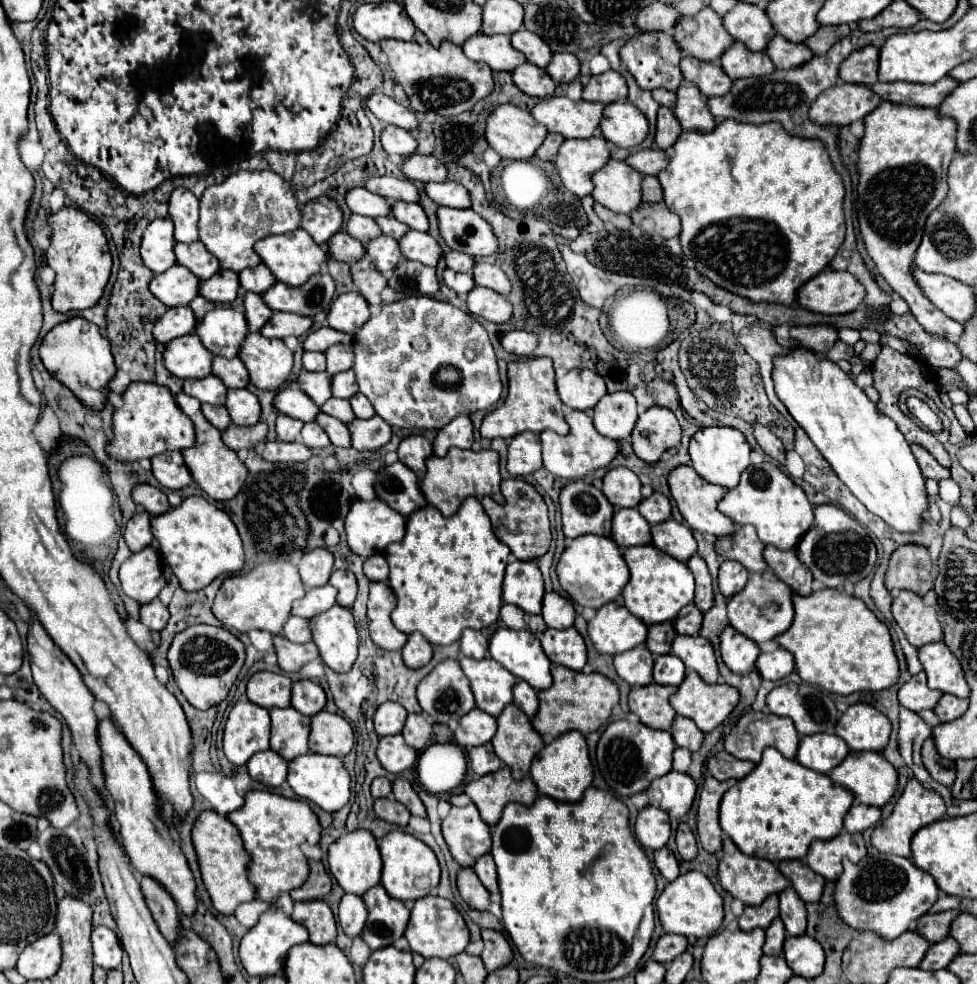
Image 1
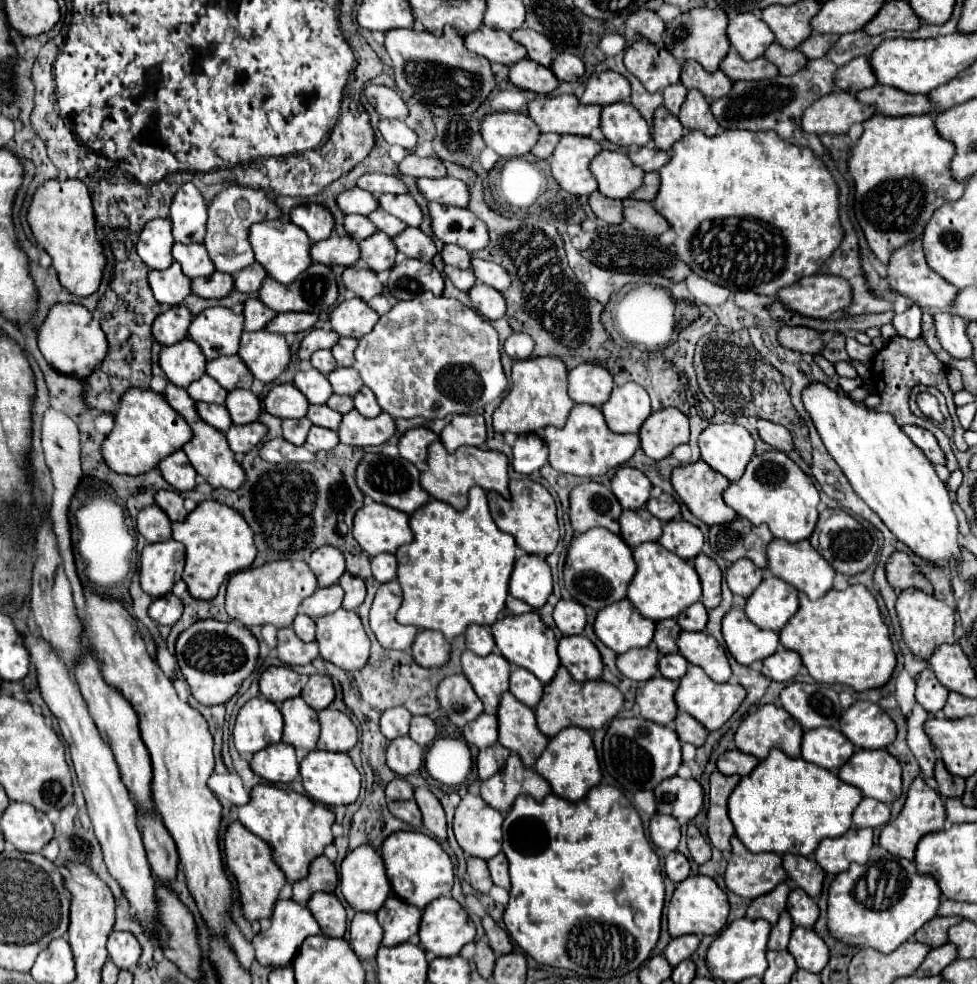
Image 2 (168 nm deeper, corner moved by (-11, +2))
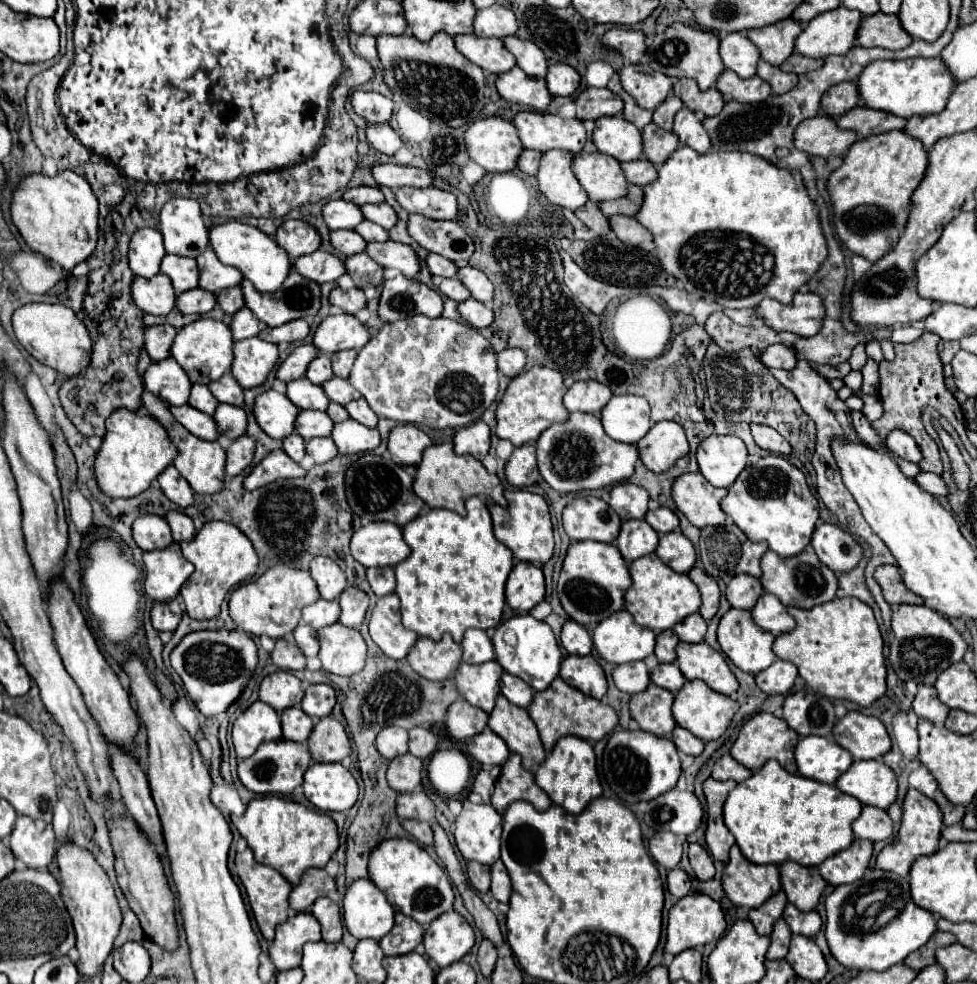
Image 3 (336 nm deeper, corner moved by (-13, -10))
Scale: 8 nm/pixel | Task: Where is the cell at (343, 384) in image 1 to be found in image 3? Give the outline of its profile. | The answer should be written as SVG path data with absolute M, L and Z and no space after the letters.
M338 376L330 378L328 382L324 382L322 388L324 388L324 392L328 394L328 398L330 398L332 402L342 404L342 406L346 406L348 402L352 402L352 400L356 400L356 398L360 396L360 394L350 386L350 380L338 378Z

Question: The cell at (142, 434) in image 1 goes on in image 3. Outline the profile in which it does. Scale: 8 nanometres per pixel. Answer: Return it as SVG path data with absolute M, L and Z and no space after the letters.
M114 410L106 420L106 434L102 448L96 456L96 480L98 486L112 498L130 498L142 494L150 482L174 462L174 444L166 438L160 422L154 422L146 412Z

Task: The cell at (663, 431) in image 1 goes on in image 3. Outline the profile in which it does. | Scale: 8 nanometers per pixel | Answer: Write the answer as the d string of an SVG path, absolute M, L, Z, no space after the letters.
M656 422L638 442L640 460L652 472L666 472L690 450L684 428L676 422Z

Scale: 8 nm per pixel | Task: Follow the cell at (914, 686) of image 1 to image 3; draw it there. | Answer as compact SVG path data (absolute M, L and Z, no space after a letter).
M920 686L912 708L918 718L934 722L934 724L944 724L948 712L950 712L948 706L942 706L934 686Z

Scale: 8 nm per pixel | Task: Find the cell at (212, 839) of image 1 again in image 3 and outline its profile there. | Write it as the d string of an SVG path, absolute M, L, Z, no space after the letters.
M246 848L244 852L238 852L238 854L236 854L236 874L240 876L240 882L242 882L244 888L246 888L248 902L250 902L252 914L254 914L254 918L256 918L256 922L258 922L258 928L260 928L262 936L264 936L266 940L272 940L272 938L274 938L274 928L276 928L276 924L284 922L284 920L290 916L288 898L290 898L290 892L292 892L292 884L290 884L278 870L272 870L270 866L256 862L250 848Z

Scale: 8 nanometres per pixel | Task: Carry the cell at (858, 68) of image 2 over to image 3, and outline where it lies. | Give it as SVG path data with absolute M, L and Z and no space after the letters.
M854 82L836 84L822 96L822 110L834 118L846 114L848 110L852 110L858 104L860 104L860 98L858 98L858 90L856 90Z

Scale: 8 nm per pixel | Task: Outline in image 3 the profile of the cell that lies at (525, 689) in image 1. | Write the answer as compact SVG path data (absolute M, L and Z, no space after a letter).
M504 672L500 678L500 692L520 708L528 708L534 698L534 690L526 686L526 682L522 682L518 676L510 676L508 672Z

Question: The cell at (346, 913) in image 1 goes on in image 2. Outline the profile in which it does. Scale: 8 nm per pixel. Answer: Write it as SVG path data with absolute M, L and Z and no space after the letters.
M356 914L350 924L350 936L350 946L360 960L374 958L382 942L382 926L378 924L376 914Z

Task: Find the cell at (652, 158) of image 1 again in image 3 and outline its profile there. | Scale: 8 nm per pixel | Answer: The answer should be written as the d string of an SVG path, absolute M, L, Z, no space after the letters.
M646 158L622 162L622 170L624 170L628 182L638 184L638 186L646 186L646 184L654 182L654 178L658 178L656 166L652 162L646 162Z

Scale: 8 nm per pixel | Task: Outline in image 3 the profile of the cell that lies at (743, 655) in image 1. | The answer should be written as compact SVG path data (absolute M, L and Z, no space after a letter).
M732 608L728 610L722 618L720 618L720 624L718 624L718 644L722 648L722 652L732 660L734 666L738 666L740 670L748 672L748 674L758 674L762 670L766 670L774 660L776 660L776 654L772 652L772 644L774 644L776 636L758 628L750 616L748 610L738 610L738 608Z

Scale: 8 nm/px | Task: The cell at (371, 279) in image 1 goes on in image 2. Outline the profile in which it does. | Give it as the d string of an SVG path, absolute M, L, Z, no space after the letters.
M352 266L352 268L346 268L344 272L342 272L342 284L346 286L346 290L350 290L350 292L354 292L358 298L362 298L362 300L370 300L370 298L374 298L374 296L378 296L380 292L382 292L382 282L376 278L376 274L372 274L372 270L368 270L368 268L356 268L356 266Z

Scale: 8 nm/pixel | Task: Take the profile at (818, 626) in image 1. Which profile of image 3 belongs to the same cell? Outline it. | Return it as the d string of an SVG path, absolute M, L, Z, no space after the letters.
M834 598L828 604L810 610L788 608L798 626L776 638L774 654L780 660L796 664L806 684L826 696L842 698L860 706L870 706L886 694L886 658L884 642L868 604L858 598Z

